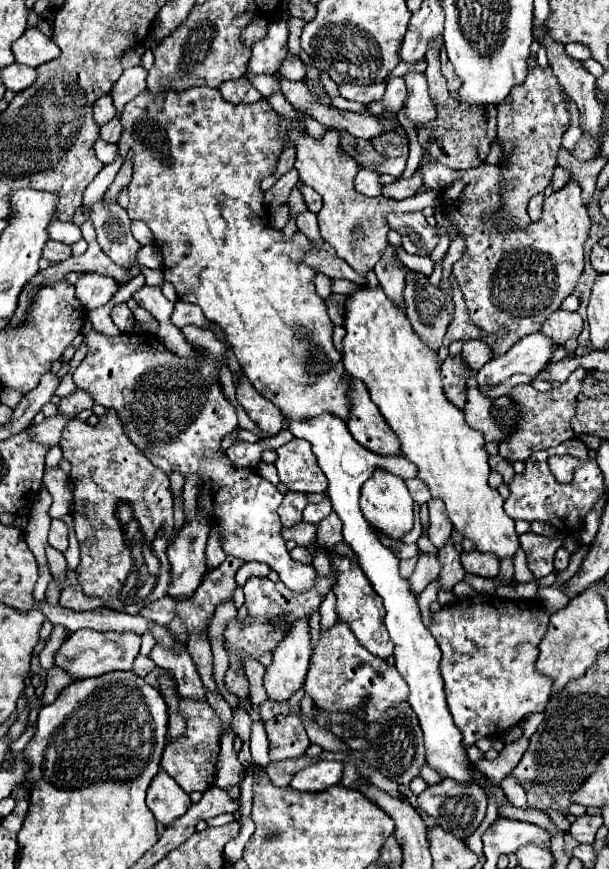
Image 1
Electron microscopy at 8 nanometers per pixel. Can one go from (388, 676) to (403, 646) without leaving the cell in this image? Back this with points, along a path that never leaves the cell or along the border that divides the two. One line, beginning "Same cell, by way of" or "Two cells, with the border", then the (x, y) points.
Two cells, with the border (395, 666), (402, 675), (402, 678), (408, 683), (410, 689), (408, 703)

